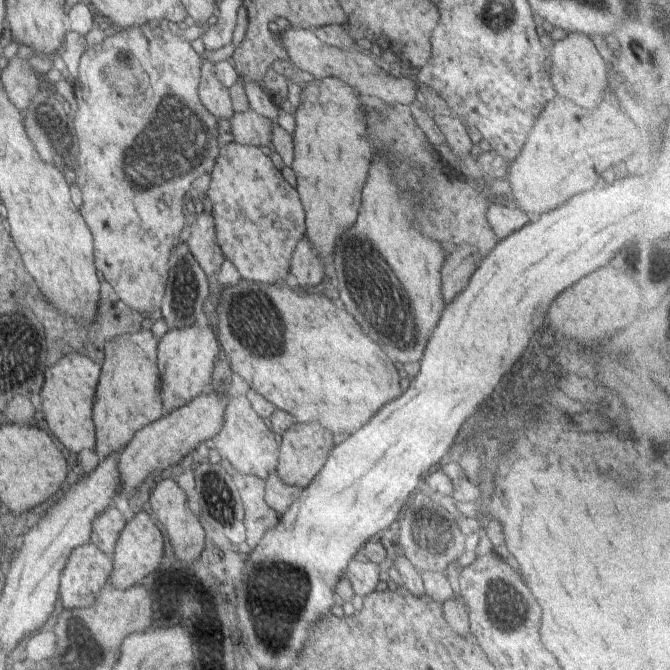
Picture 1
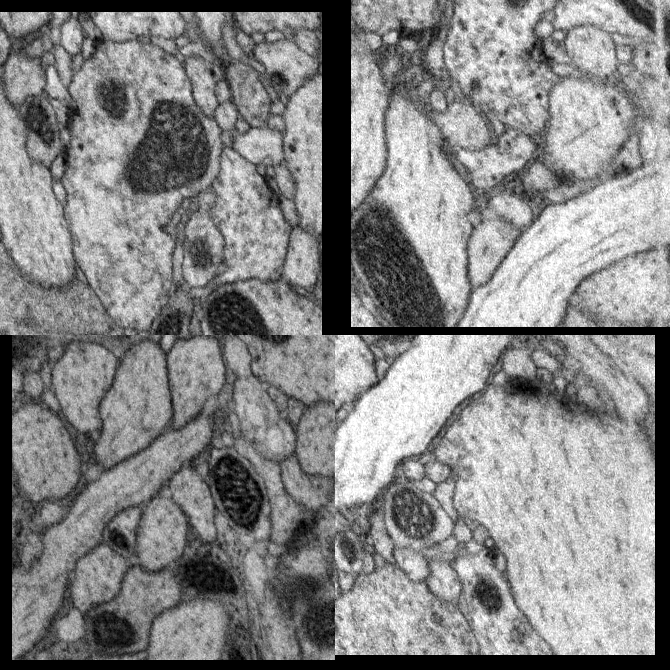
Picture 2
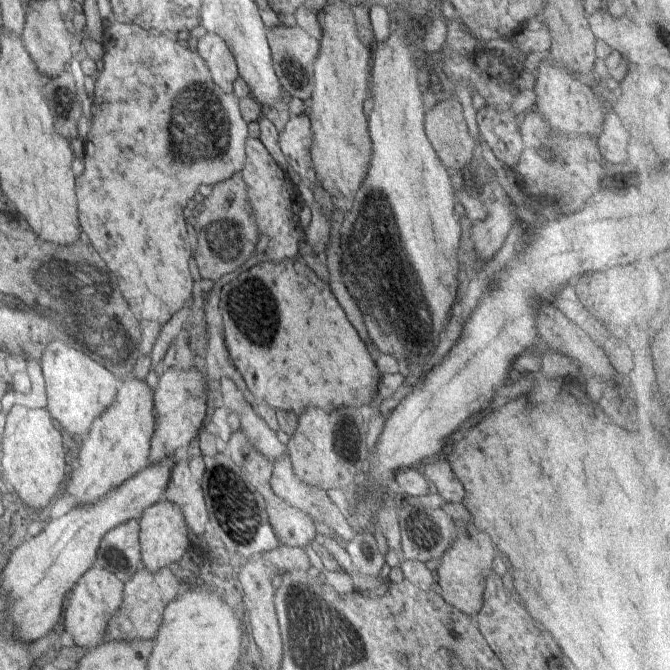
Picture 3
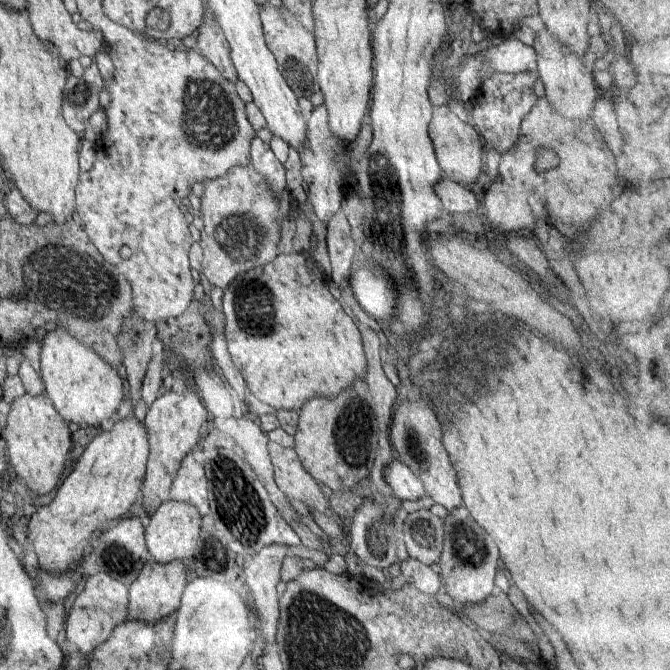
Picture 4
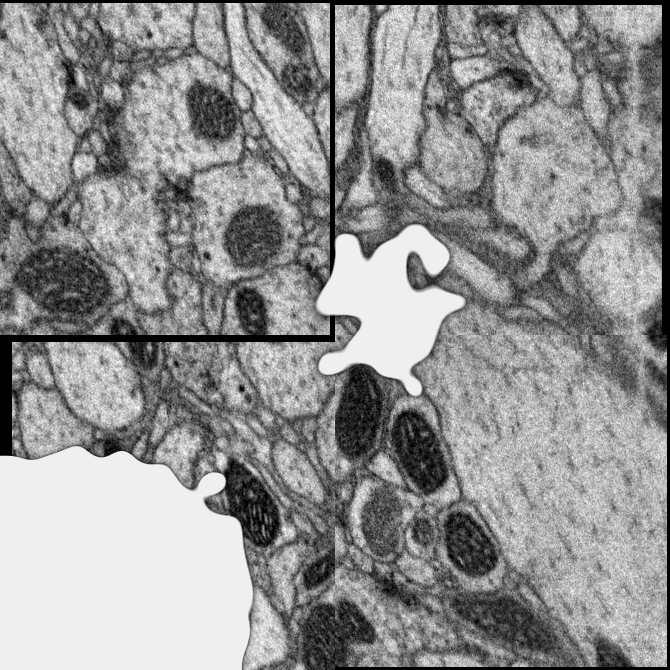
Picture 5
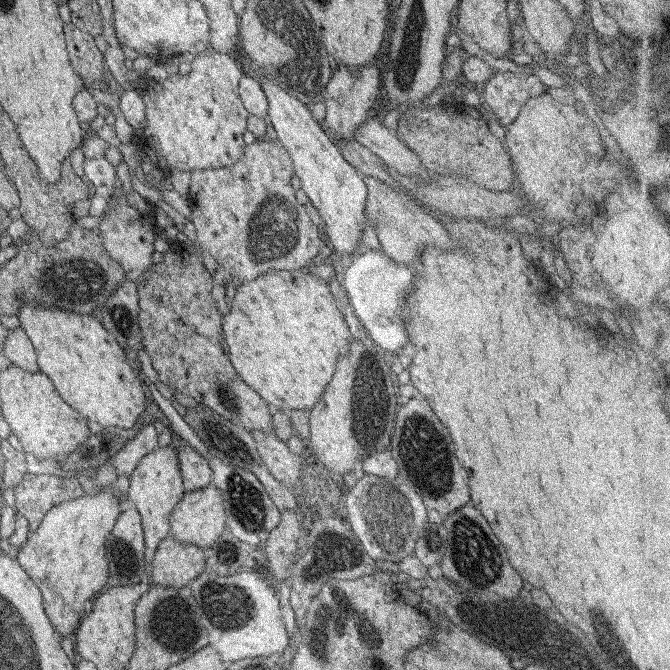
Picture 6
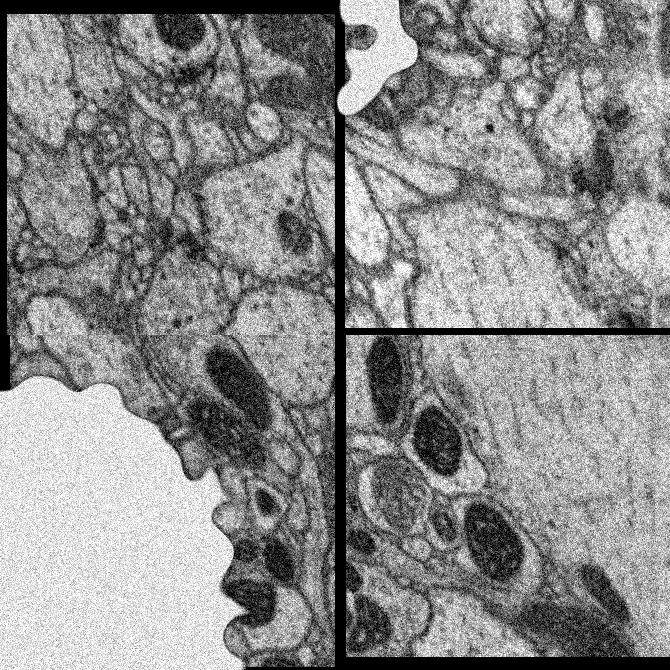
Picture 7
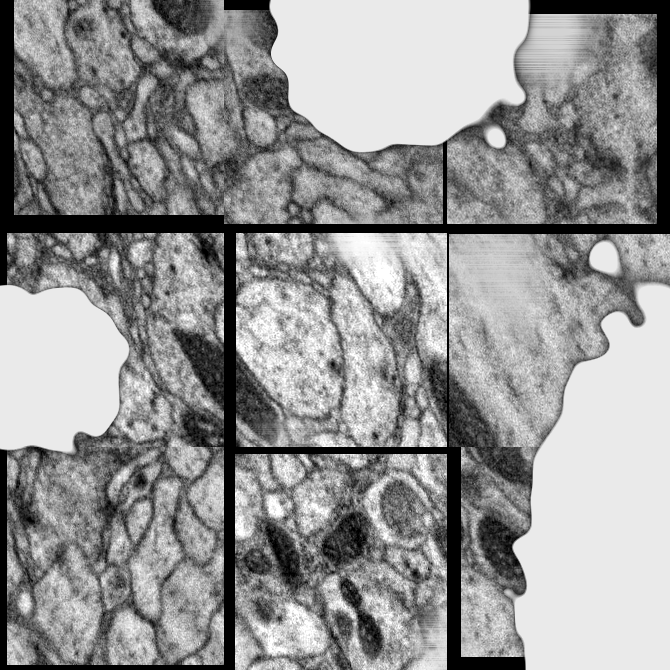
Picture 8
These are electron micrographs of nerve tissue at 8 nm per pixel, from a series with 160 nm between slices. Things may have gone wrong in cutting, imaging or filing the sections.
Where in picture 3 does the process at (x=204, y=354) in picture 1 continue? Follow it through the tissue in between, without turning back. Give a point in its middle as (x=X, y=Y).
(x=180, y=403)

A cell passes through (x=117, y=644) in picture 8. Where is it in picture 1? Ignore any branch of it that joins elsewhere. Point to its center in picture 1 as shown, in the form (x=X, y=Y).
(x=88, y=569)

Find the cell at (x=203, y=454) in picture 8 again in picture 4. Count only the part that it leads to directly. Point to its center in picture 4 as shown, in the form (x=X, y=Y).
(x=190, y=486)

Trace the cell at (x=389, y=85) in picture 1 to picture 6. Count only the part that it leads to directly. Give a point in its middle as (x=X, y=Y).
(x=277, y=33)

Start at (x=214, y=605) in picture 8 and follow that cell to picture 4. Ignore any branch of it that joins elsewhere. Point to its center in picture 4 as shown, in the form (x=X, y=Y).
(x=137, y=655)

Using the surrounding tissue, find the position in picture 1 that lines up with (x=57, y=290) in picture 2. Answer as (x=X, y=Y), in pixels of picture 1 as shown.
(x=71, y=279)

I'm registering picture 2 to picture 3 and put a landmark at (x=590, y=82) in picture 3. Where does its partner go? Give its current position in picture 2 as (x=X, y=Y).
(x=605, y=73)

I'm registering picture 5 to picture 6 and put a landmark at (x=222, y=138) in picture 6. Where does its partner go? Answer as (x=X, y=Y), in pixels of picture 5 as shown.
(x=216, y=140)

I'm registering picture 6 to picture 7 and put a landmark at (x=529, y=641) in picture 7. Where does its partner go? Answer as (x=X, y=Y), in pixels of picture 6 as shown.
(x=519, y=655)

